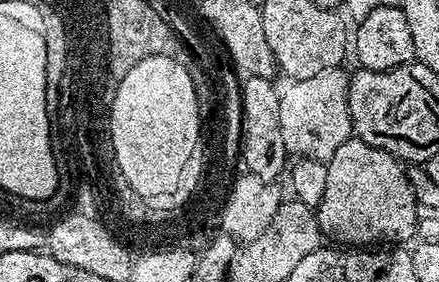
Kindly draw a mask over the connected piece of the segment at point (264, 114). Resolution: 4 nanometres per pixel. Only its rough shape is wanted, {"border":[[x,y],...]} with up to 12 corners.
{"border":[[274,80],[241,81],[240,164],[277,181],[288,168]]}

